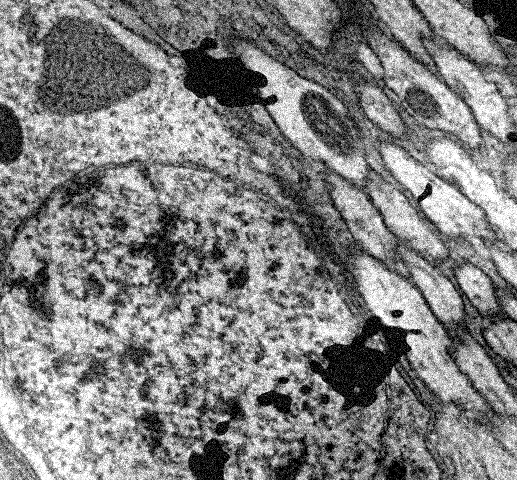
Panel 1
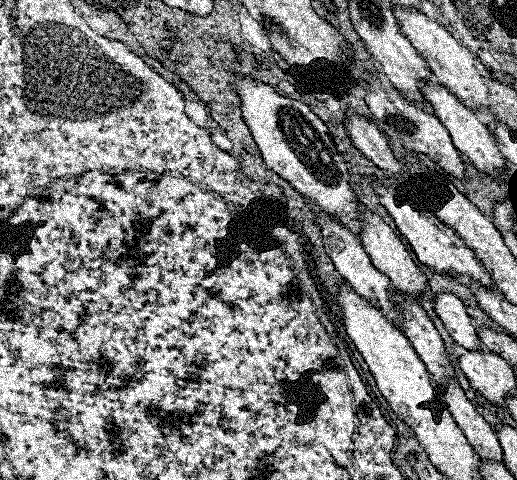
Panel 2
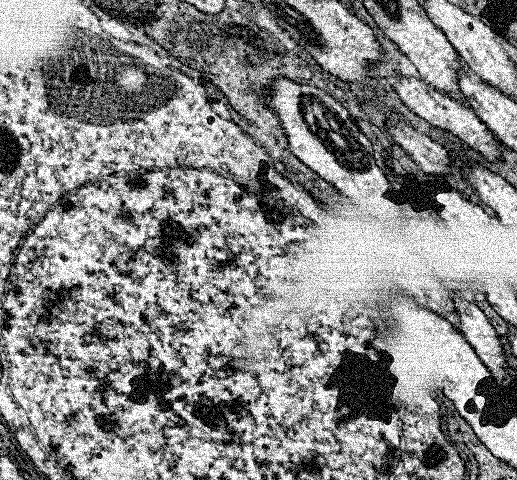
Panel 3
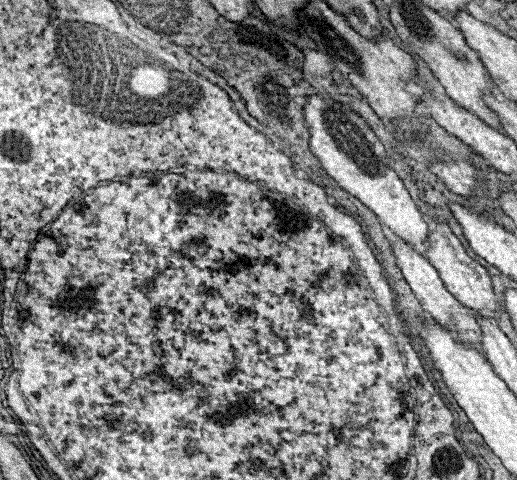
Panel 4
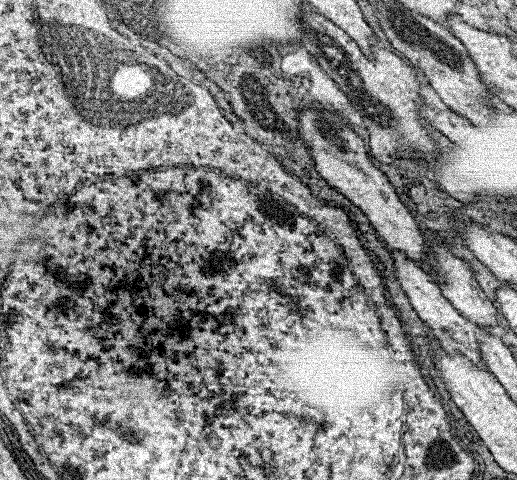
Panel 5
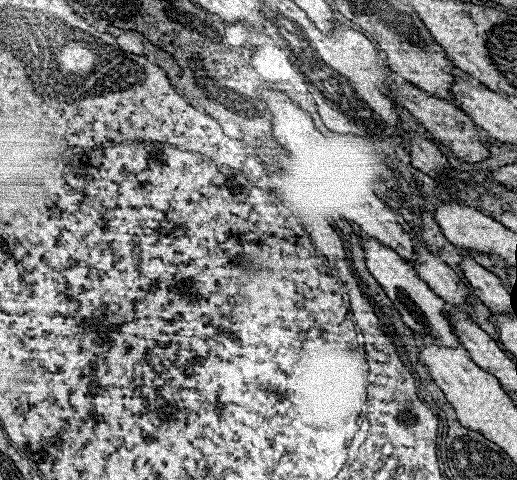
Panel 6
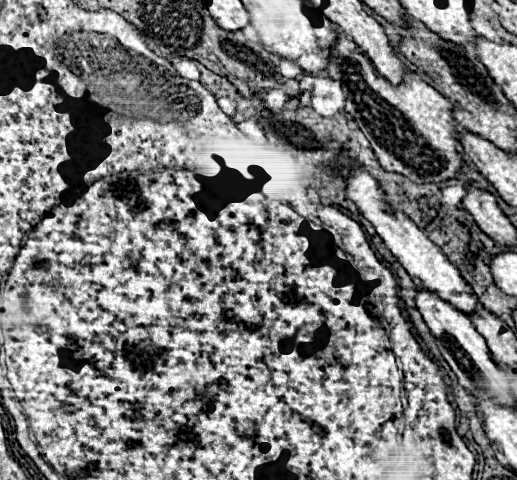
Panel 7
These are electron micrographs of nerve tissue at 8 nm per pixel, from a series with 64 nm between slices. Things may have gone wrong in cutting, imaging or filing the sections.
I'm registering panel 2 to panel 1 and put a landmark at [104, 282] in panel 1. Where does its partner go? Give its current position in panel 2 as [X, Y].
[75, 291]

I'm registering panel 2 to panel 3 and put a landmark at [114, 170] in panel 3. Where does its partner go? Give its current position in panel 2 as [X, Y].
[89, 168]

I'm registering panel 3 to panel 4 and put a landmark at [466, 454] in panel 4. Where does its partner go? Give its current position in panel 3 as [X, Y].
[455, 447]

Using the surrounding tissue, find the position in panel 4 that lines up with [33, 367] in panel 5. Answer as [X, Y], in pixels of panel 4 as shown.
[45, 366]

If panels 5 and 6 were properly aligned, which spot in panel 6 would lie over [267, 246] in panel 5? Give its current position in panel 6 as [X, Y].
[221, 217]

